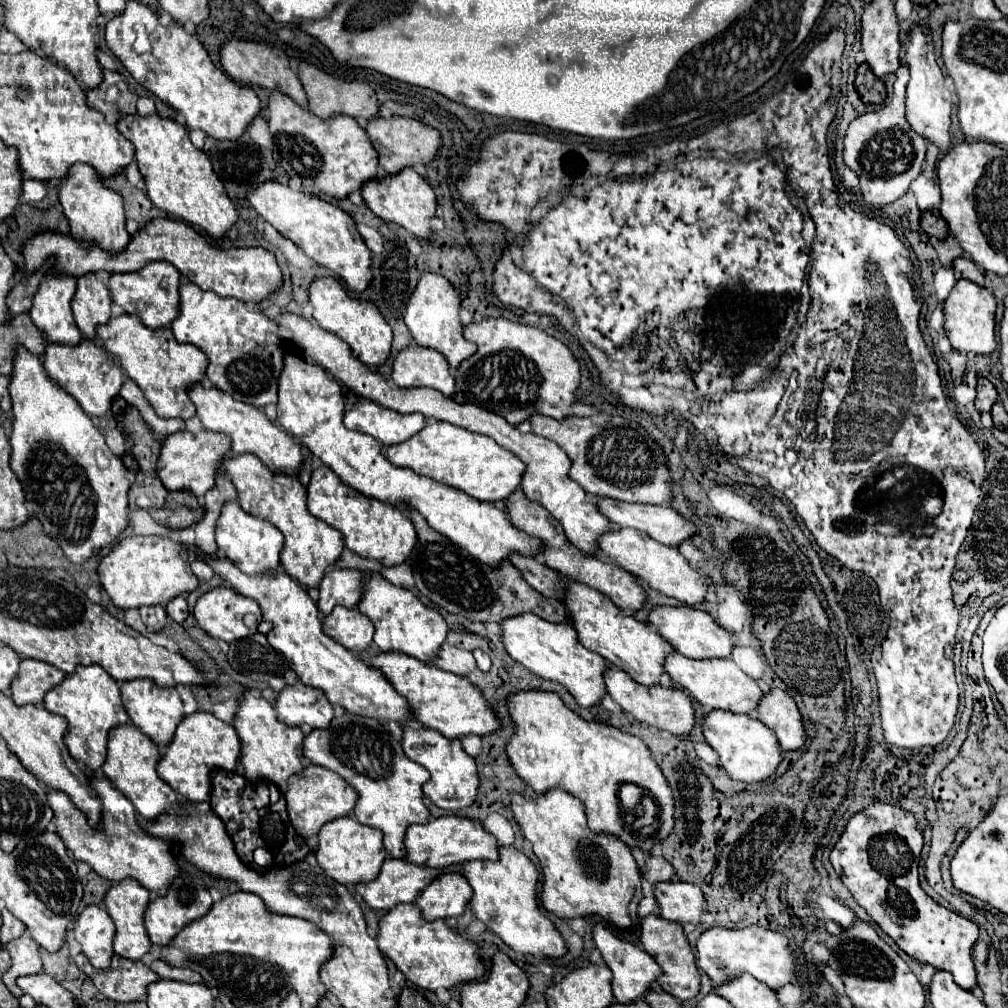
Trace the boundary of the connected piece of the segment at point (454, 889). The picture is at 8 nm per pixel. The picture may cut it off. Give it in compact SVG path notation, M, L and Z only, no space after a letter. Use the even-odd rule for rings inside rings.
M461 873L439 875L419 897L425 919L437 921L447 917L459 917L473 897L473 889Z

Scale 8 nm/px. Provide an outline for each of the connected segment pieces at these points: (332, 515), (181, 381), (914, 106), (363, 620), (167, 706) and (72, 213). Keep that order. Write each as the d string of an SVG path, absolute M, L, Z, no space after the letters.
M325 465L313 469L311 473L311 481L307 487L307 503L313 517L325 521L327 525L345 535L347 549L355 551L361 557L377 559L383 567L393 567L407 561L417 543L417 531L407 515L403 515L397 507L377 503L377 499L369 499L359 491L353 491L339 479L333 469Z
M137 315L111 319L109 325L99 327L97 339L127 371L129 379L139 385L159 417L175 417L183 421L195 417L195 405L189 399L189 387L201 383L205 377L209 359L203 355L203 351L193 345L177 343L171 329L145 327Z
M913 27L911 31L911 43L905 53L907 67L909 67L910 79L906 88L907 121L911 129L927 139L929 143L937 145L941 153L945 153L951 147L951 137L949 137L949 125L951 125L951 97L945 87L945 77L935 61L935 51L933 51L933 41L929 35L927 27Z
M335 607L335 611L323 619L323 633L353 653L363 653L373 643L375 629L359 609Z
M133 679L133 681L121 685L121 697L123 697L123 705L125 705L127 715L131 717L133 725L139 727L157 747L165 747L173 739L179 721L185 717L183 703L179 699L179 693L175 687L161 689L161 687L153 687L153 683L149 683L147 679L145 681Z
M73 165L69 171L69 177L61 183L59 189L59 201L63 207L65 217L71 225L71 235L77 241L93 243L111 255L123 251L131 235L125 231L125 213L123 213L123 199L115 191L107 189L101 179L97 179L97 173L89 165Z

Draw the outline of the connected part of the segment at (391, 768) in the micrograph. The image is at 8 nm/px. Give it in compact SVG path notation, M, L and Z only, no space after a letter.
M343 717L333 719L331 727L315 729L303 741L305 757L321 767L327 767L347 779L359 793L359 801L355 807L355 817L359 823L377 827L383 831L385 849L391 857L405 857L405 831L413 823L427 823L429 809L423 803L423 783L429 779L429 771L415 761L411 761L397 739L375 719L365 717Z

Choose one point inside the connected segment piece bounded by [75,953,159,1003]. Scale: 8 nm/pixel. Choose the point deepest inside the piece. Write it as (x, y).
(124, 981)

